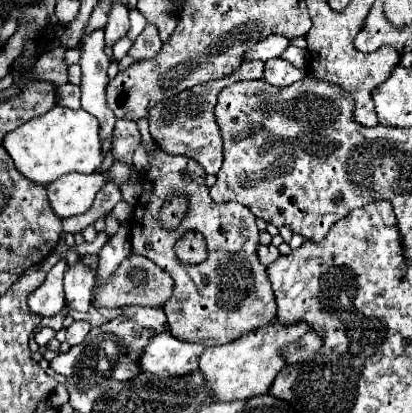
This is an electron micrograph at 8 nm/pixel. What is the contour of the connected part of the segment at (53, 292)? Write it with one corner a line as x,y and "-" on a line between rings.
59,260
53,266
53,274
47,274
45,284
29,296
27,304
31,306
33,312
41,316
55,316
61,312
61,308
65,306
65,296
63,296
65,270
67,270
67,262

